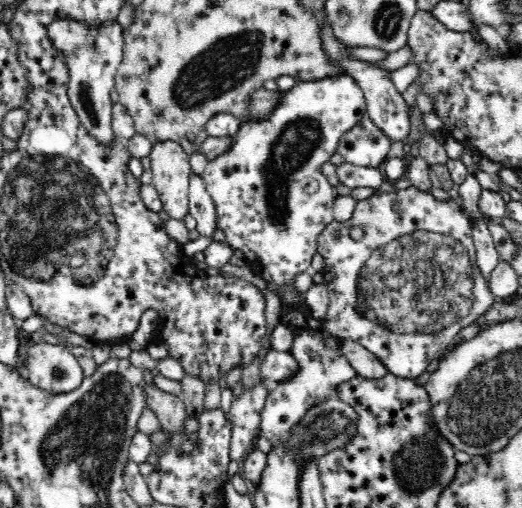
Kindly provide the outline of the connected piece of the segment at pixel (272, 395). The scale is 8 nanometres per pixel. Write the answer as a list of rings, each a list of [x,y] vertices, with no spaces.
[[[296,293],[286,295],[281,300],[284,313],[280,318],[280,323],[294,334],[291,353],[298,361],[299,371],[293,377],[279,383],[275,390],[269,392],[265,400],[259,430],[273,444],[276,444],[278,440],[286,444],[290,438],[290,428],[304,418],[310,406],[335,396],[339,384],[348,382],[358,375],[340,350],[339,338],[325,331],[322,321],[312,317],[305,306],[301,307],[300,300],[303,299],[304,293]]]

